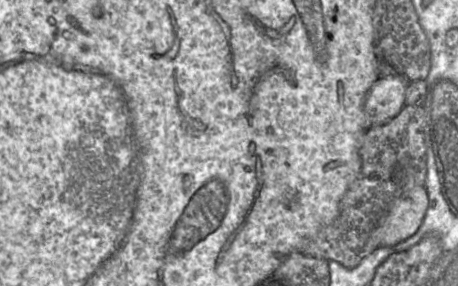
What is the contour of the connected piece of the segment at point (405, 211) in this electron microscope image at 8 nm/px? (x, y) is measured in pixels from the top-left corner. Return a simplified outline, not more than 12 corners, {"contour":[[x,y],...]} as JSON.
{"contour":[[425,186],[393,204],[381,228],[381,247],[419,229],[428,208]]}

